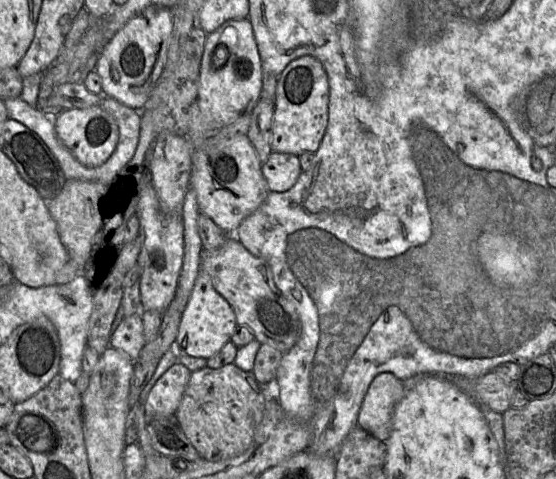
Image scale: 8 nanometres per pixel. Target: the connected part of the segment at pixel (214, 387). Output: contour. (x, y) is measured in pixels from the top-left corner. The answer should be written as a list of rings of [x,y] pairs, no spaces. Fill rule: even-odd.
[[[232,363],[219,369],[203,367],[192,372],[175,416],[200,457],[215,462],[241,455],[249,448],[262,420],[264,404],[261,385],[253,373],[243,371]]]

